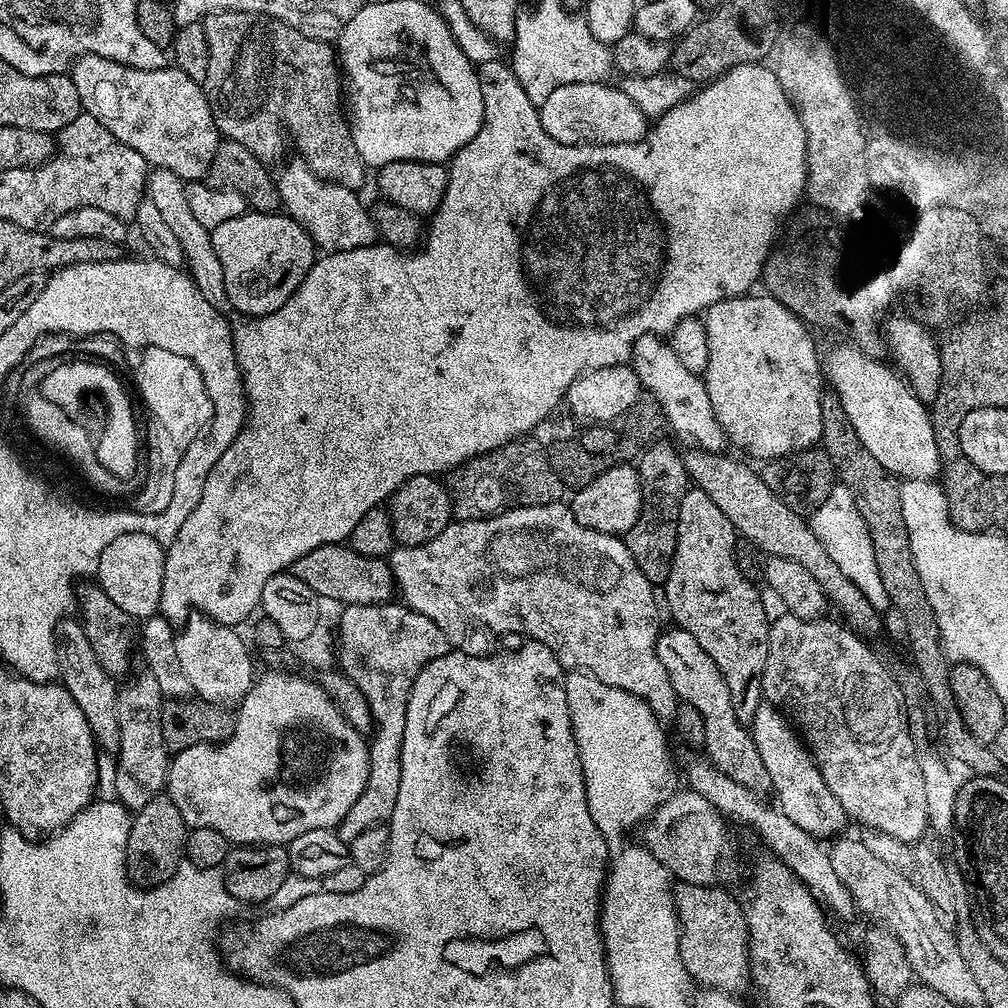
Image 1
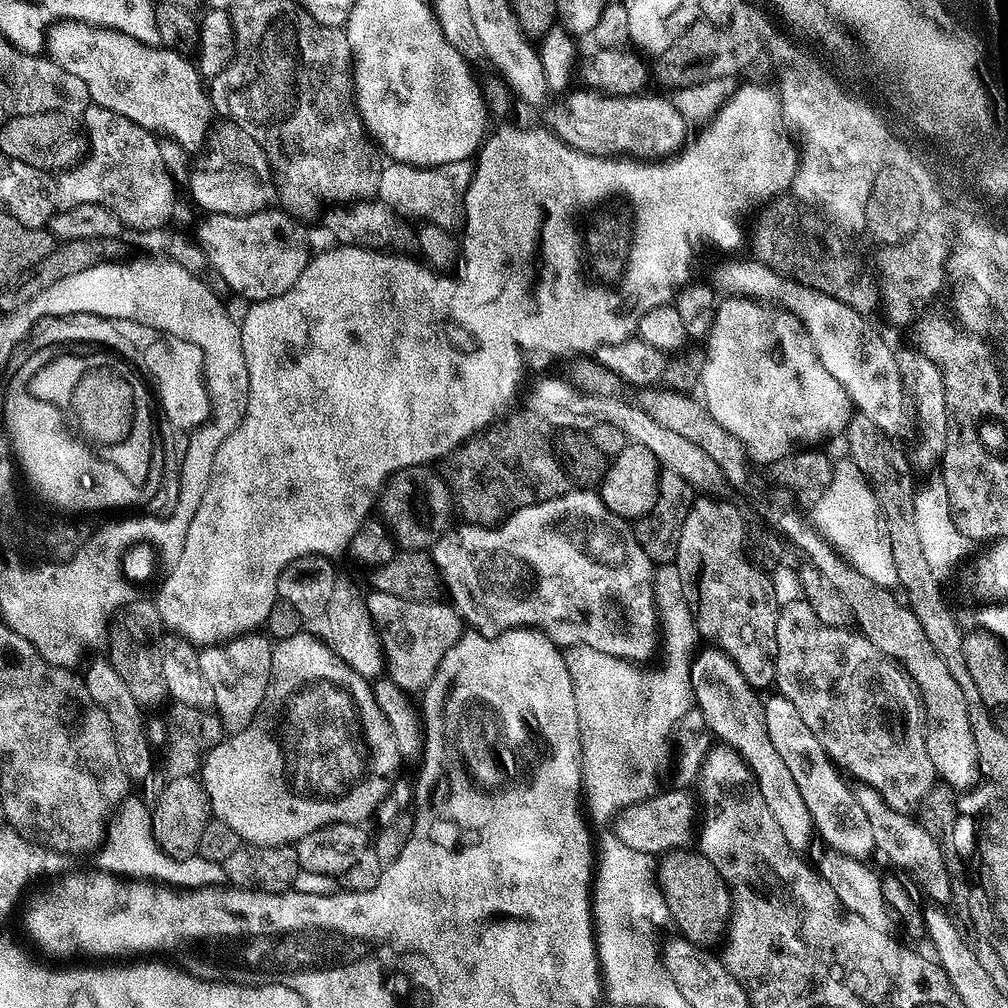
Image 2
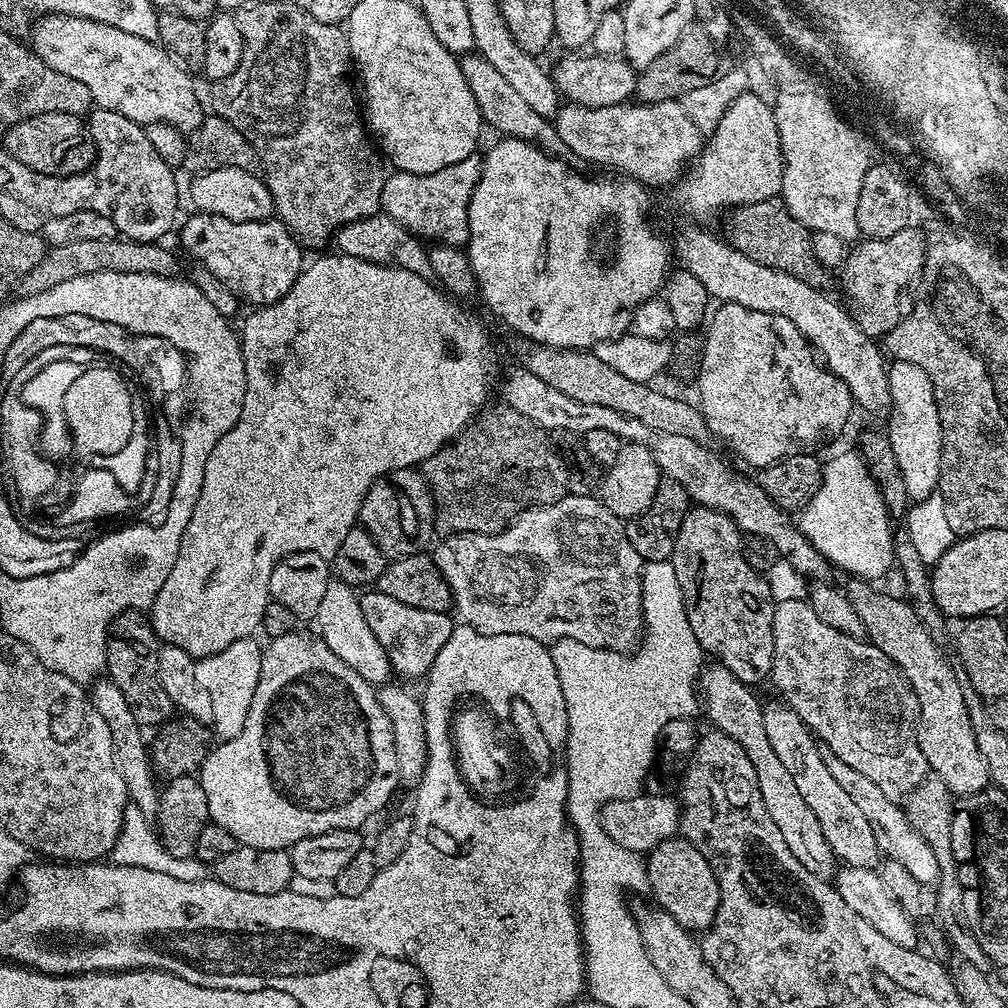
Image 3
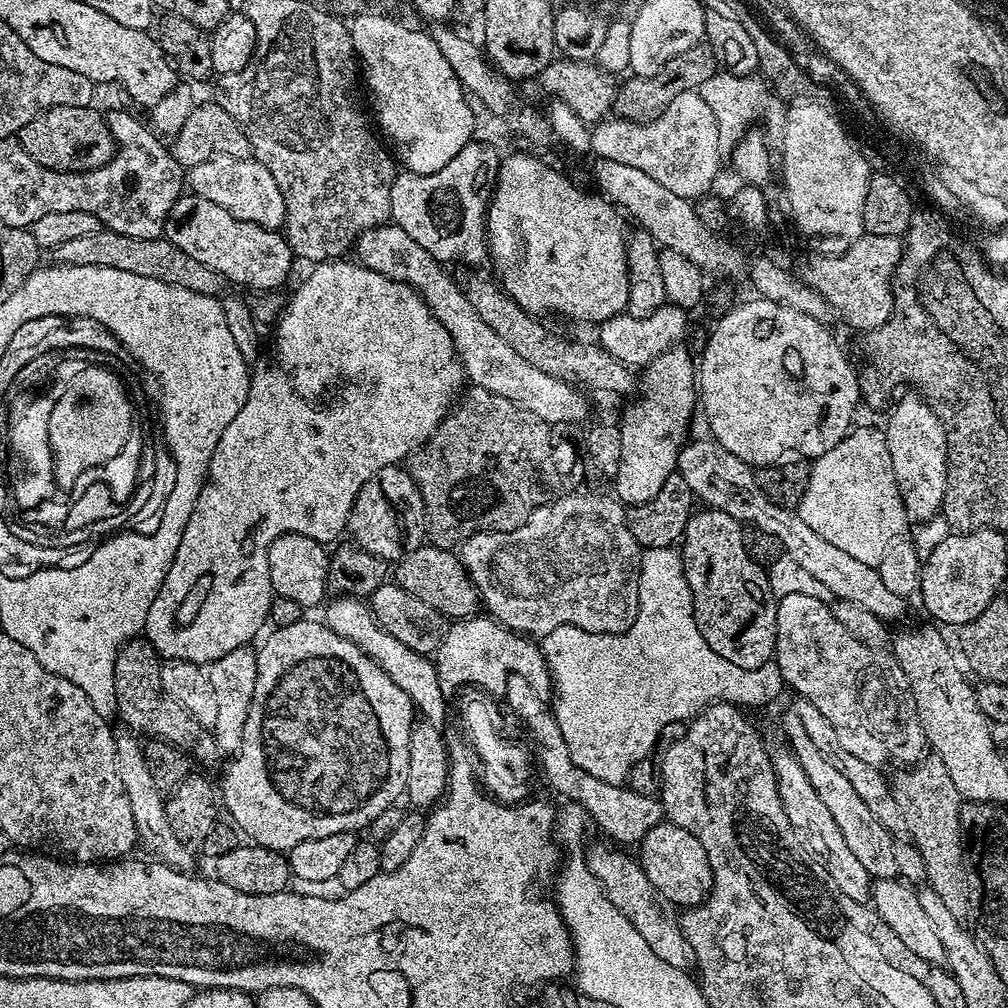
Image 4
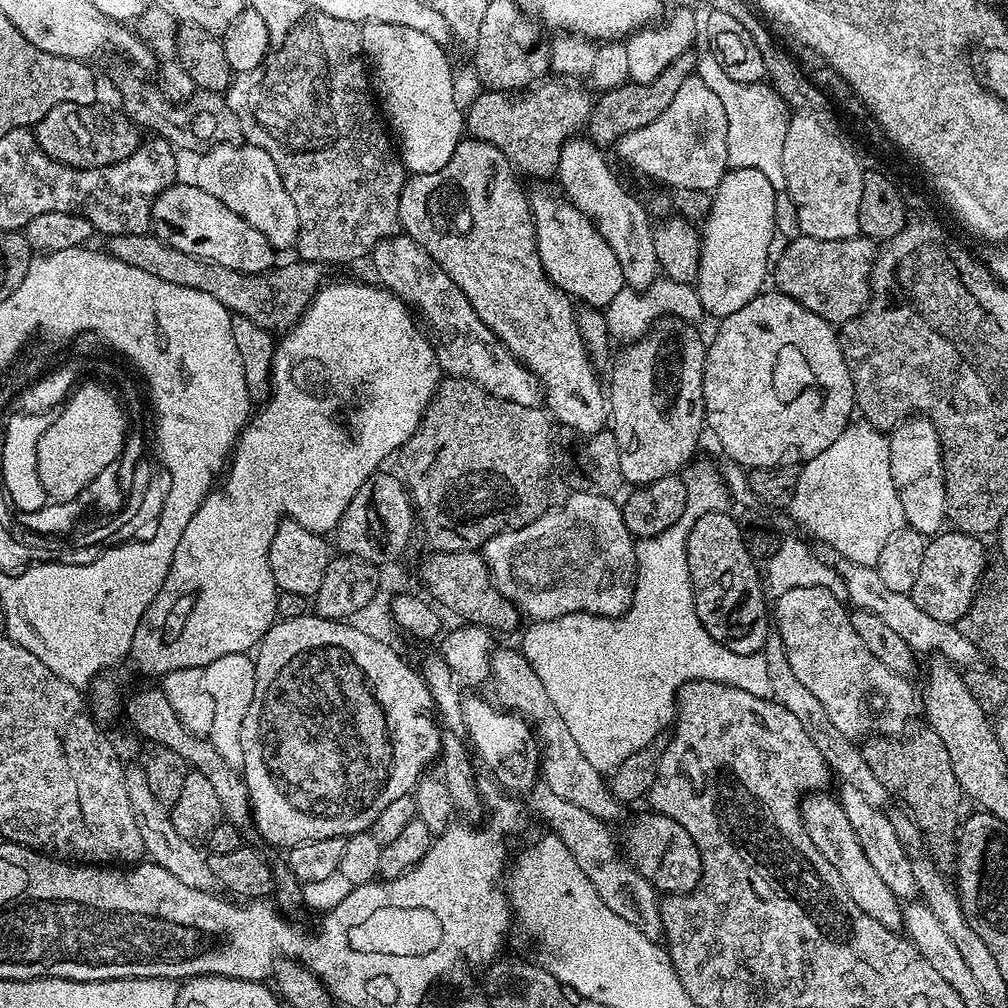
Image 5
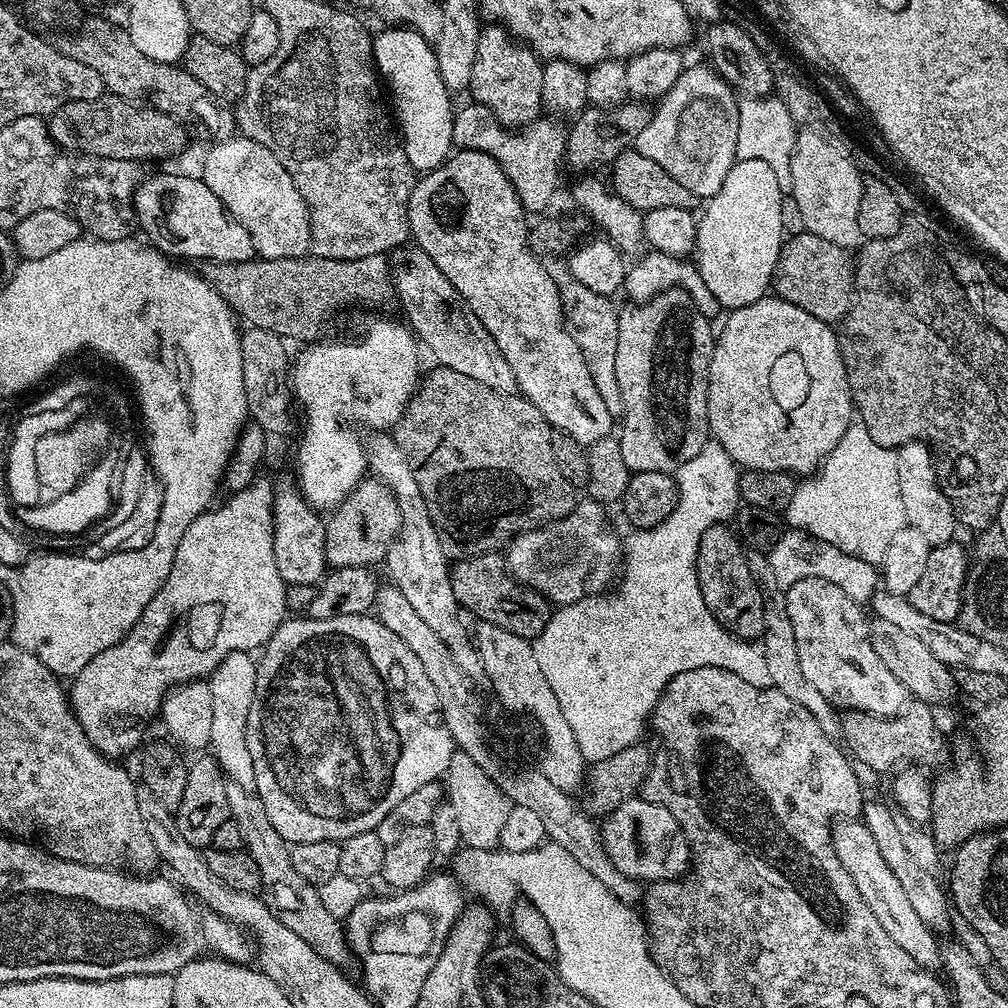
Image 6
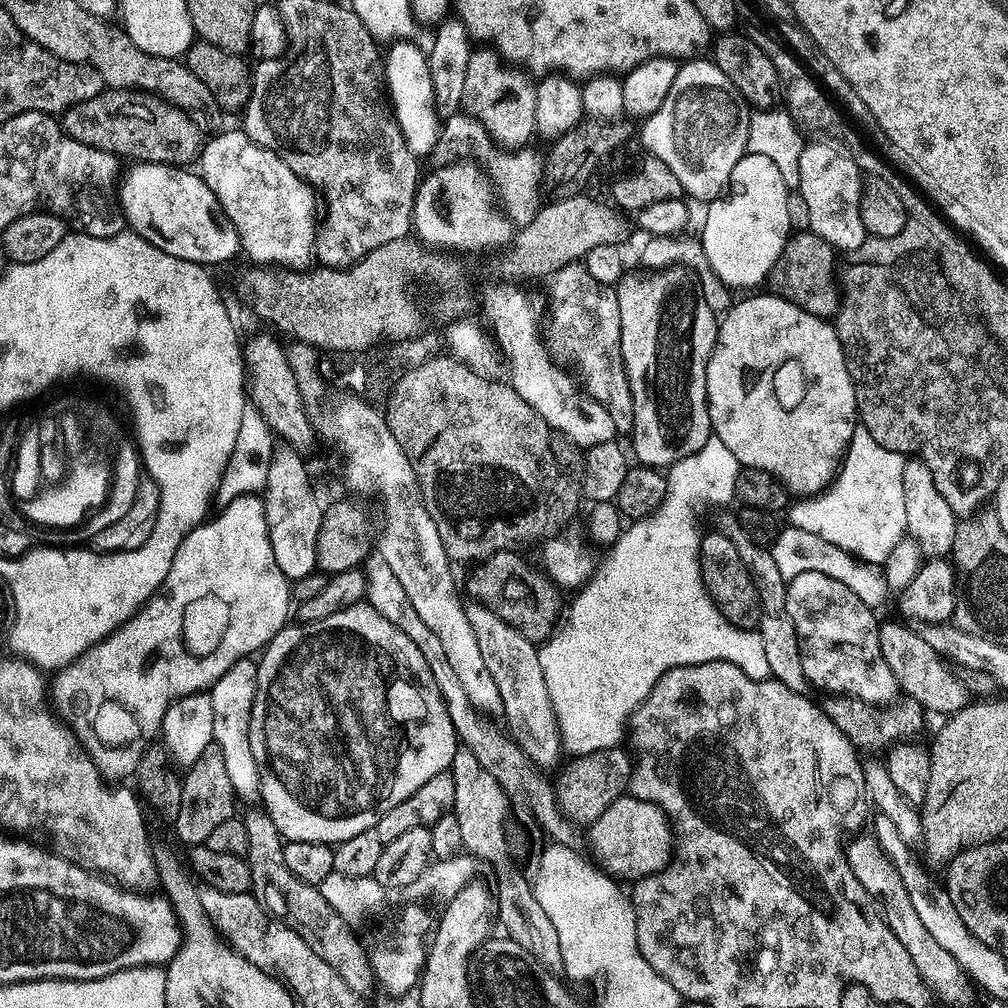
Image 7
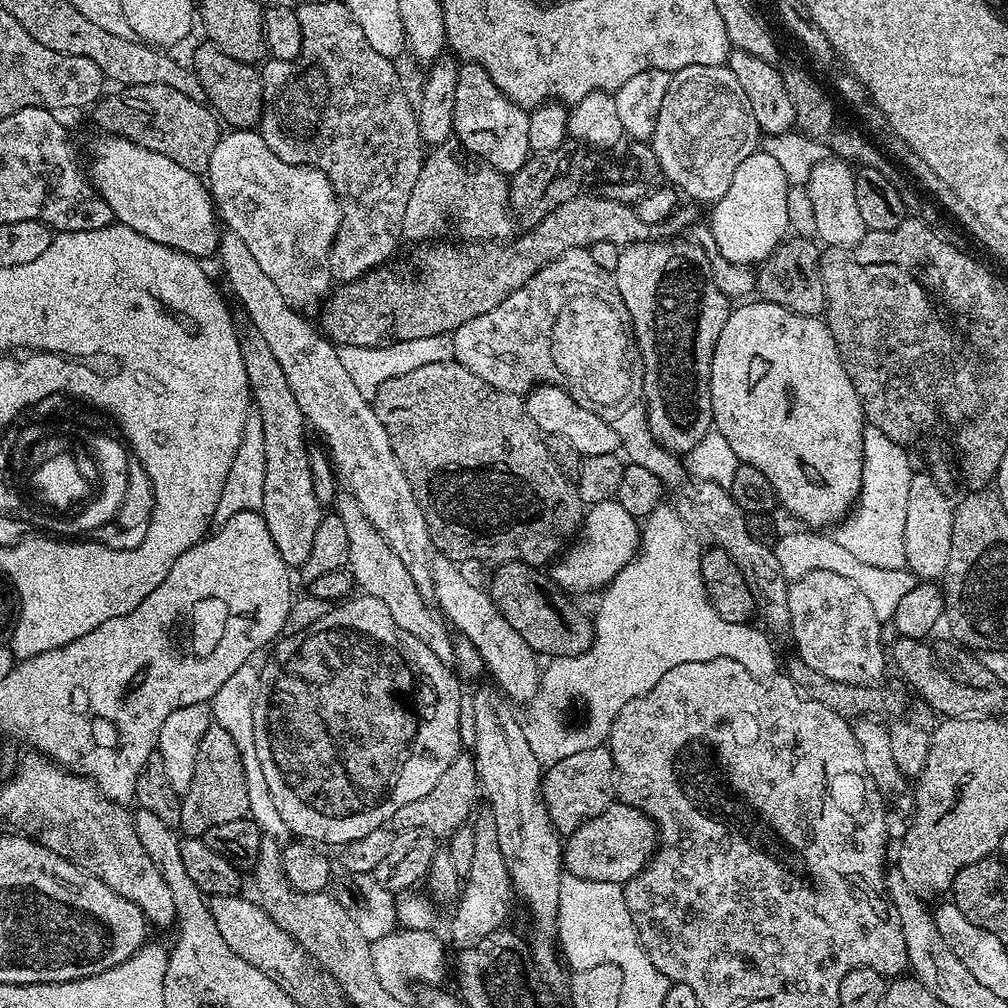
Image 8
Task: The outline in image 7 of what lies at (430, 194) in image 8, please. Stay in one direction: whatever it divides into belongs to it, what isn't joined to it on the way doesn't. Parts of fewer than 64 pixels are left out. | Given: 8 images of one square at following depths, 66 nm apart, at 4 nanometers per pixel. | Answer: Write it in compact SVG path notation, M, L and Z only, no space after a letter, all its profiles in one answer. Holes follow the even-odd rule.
M457 114L447 117L443 121L440 135L436 137L436 144L430 153L430 160L433 160L436 166L453 165L457 162L467 161L469 158L478 162L479 167L488 176L490 174L496 179L494 188L497 193L499 193L498 191L504 192L504 196L508 200L520 200L519 223L525 225L536 216L540 204L540 201L538 202L538 186L541 187L542 184L541 157L539 155L536 157L534 153L528 151L520 150L515 155L505 155L477 120L467 114ZM503 155L508 157L504 160ZM468 156L473 156L473 158Z

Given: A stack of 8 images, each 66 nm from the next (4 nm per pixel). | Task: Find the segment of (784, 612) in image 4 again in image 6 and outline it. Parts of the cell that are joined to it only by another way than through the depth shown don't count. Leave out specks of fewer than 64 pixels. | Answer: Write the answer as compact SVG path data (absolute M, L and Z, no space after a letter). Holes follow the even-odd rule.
M808 577L786 589L786 614L794 626L794 642L798 646L798 662L806 682L818 689L818 694L832 703L833 709L869 712L871 716L899 716L909 699L907 690L890 674L890 669L878 658L870 639L870 620L862 604L845 590L825 578Z

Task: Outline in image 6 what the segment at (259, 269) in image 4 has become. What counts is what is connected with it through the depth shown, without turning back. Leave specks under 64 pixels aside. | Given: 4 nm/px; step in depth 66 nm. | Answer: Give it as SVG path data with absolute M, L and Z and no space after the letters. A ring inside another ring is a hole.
M152 176L142 181L140 189L134 192L134 220L138 228L140 224L141 230L148 235L147 243L169 258L179 258L184 262L221 260L241 264L254 256L251 234L228 213L218 194L214 194L214 190L210 190L210 186L197 177L195 180L192 176Z

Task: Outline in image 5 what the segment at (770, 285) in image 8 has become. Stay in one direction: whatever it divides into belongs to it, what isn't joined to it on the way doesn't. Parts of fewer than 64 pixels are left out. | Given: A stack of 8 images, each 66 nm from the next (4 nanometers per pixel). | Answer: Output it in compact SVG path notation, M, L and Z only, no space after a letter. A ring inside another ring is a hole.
M800 235L787 241L780 257L777 255L774 260L775 291L789 296L830 325L839 326L852 321L866 296L866 270L872 256L870 241L861 235L842 240Z

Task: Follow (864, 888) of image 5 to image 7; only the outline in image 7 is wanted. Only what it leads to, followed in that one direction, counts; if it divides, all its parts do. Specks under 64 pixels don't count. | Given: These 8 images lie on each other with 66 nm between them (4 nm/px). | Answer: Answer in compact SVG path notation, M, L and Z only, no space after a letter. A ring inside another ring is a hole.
M871 835L862 836L847 847L848 861L850 868L854 870L854 878L862 882L862 886L870 893L875 894L882 901L882 911L888 925L894 930L894 936L902 946L906 946L906 954L910 954L910 962L918 969L918 974L927 986L929 993L936 999L942 1000L946 1004L964 1004L976 993L973 981L958 964L954 954L949 954L922 926L918 918L917 911L914 910L913 903L910 902L910 894L906 894L906 886L902 884L902 878L890 862L890 858L880 849L880 843Z

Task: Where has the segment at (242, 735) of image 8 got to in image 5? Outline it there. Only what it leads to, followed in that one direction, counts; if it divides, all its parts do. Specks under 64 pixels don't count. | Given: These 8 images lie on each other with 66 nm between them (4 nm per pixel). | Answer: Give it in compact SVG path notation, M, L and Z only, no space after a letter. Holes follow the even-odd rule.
M248 652L226 654L226 658L214 658L203 668L206 678L206 690L214 698L214 726L210 726L208 739L212 741L214 750L226 758L232 768L243 769L242 754L242 721L246 718L246 710L250 710L250 701L254 699L254 682L256 681L256 662Z

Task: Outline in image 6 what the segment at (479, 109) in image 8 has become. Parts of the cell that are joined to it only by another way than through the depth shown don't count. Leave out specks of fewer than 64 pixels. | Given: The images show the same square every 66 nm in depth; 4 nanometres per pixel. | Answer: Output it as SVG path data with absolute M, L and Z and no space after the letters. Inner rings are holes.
M488 26L481 31L467 87L472 90L471 99L489 108L499 124L509 130L519 130L541 115L543 77L540 57L513 43L503 27Z

